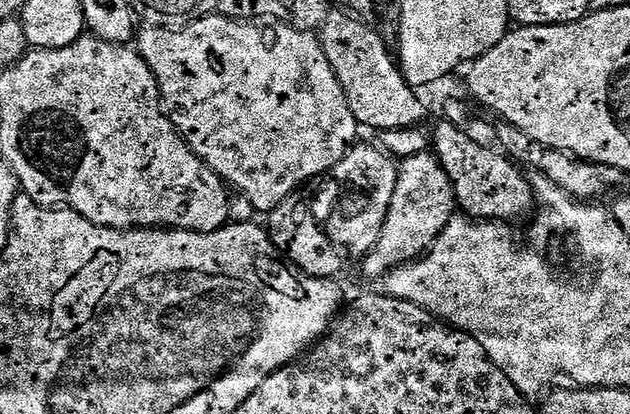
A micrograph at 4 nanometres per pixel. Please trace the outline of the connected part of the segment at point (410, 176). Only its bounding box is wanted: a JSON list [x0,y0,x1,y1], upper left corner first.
[362,151,456,278]

